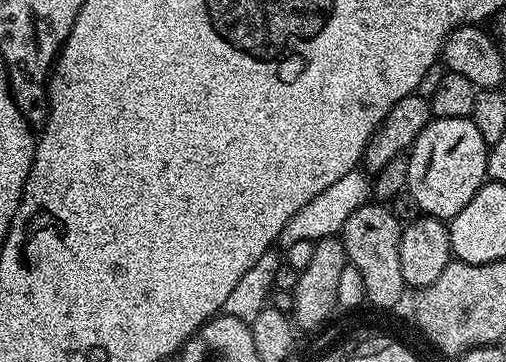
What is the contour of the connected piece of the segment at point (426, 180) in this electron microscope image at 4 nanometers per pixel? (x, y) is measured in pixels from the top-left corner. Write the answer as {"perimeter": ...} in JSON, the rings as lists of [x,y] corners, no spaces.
{"perimeter":[[[437,119],[418,133],[412,142],[408,157],[408,185],[407,191],[418,201],[421,212],[425,216],[450,221],[462,209],[474,193],[488,179],[486,173],[486,157],[488,156],[488,142],[478,133],[478,125],[466,119]]]}

